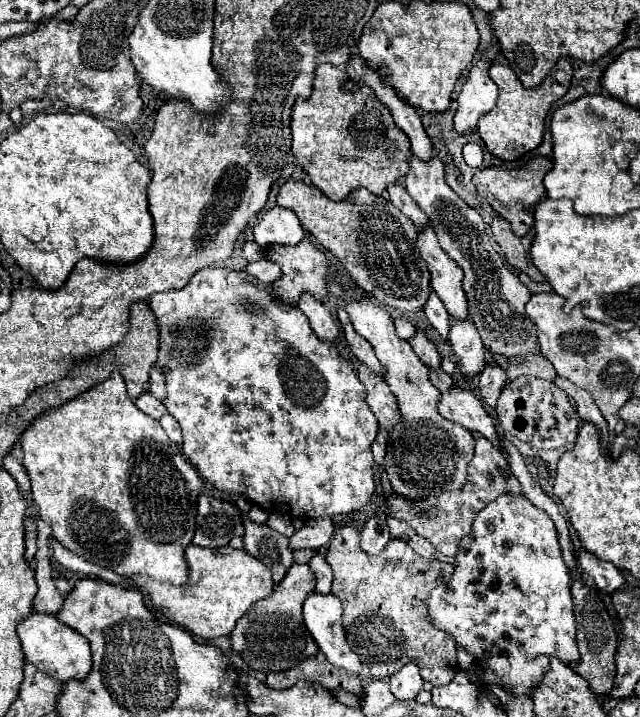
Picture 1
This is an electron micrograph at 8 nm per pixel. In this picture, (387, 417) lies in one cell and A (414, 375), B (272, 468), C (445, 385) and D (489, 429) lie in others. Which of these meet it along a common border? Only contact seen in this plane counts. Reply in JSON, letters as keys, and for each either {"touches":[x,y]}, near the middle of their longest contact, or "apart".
{"A":{"touches":[395,400]},"B":{"touches":[365,399]},"C":"apart","D":"apart"}

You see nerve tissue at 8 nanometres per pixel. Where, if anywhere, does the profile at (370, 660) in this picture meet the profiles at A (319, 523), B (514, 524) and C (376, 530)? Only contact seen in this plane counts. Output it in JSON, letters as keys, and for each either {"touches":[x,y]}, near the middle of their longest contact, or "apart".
{"A":{"touches":[329,539]},"B":{"touches":[426,610]},"C":{"touches":[368,552]}}

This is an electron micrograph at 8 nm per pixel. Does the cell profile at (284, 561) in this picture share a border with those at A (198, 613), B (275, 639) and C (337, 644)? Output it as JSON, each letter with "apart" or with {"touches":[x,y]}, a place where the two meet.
{"A":{"touches":[262,563]},"B":{"touches":[285,575]},"C":"apart"}

